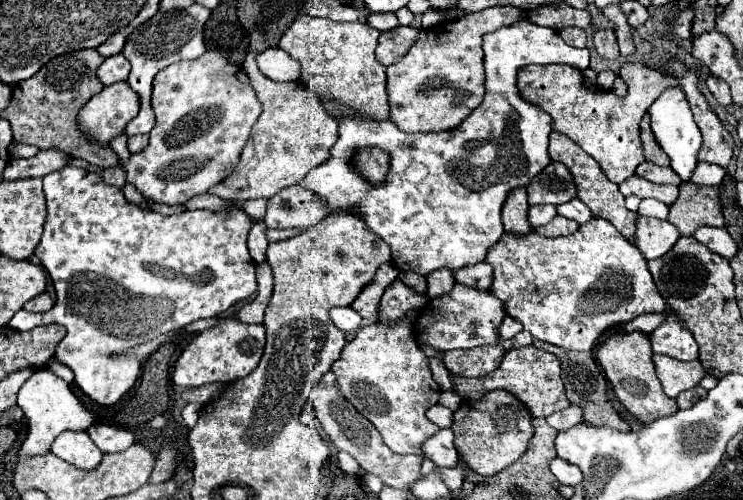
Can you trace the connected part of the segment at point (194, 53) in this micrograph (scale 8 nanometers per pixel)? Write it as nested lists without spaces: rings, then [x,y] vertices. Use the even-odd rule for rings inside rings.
[[[193,3],[185,11],[171,11],[171,13],[157,13],[153,19],[143,23],[139,29],[135,29],[123,47],[125,59],[131,63],[131,73],[129,73],[127,82],[139,95],[141,95],[141,111],[139,115],[125,127],[125,135],[145,135],[153,129],[155,115],[151,109],[151,89],[153,89],[153,79],[155,75],[177,63],[177,61],[191,61],[201,57],[207,49],[203,43],[203,25],[209,19],[209,9],[203,5]]]

